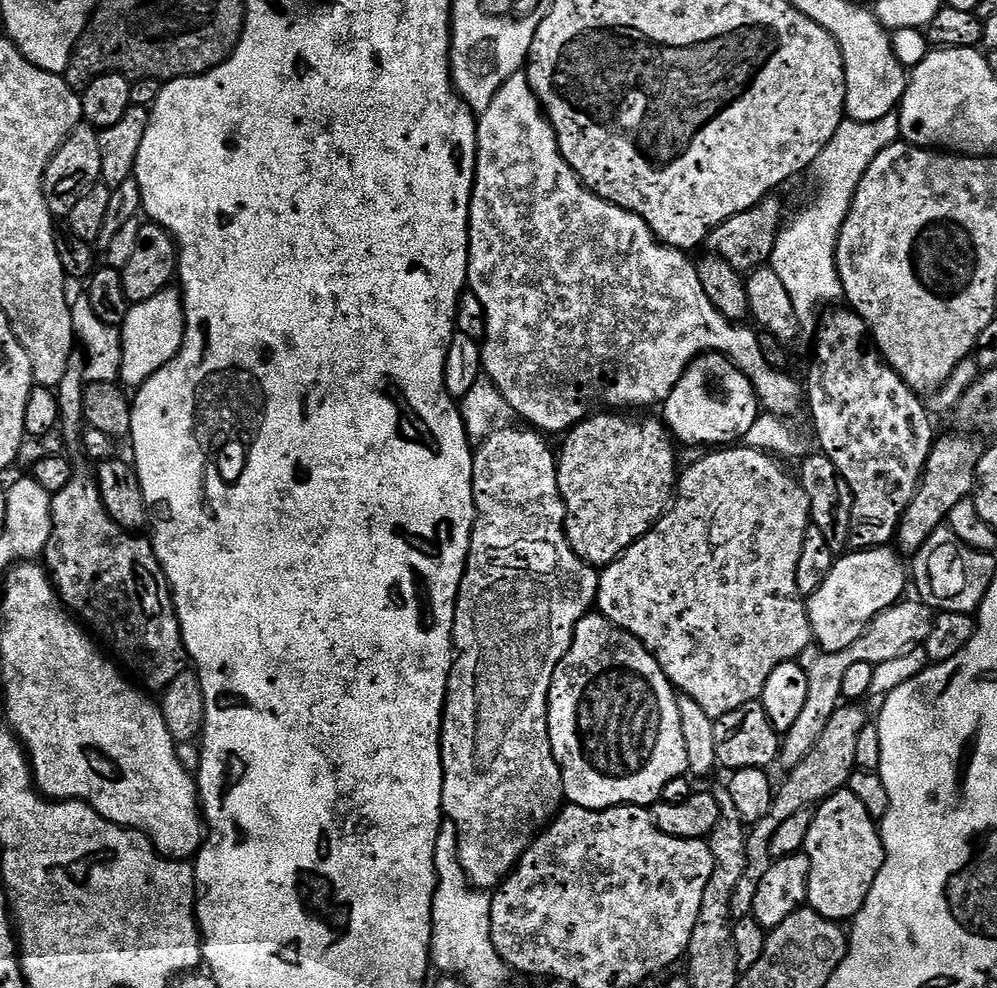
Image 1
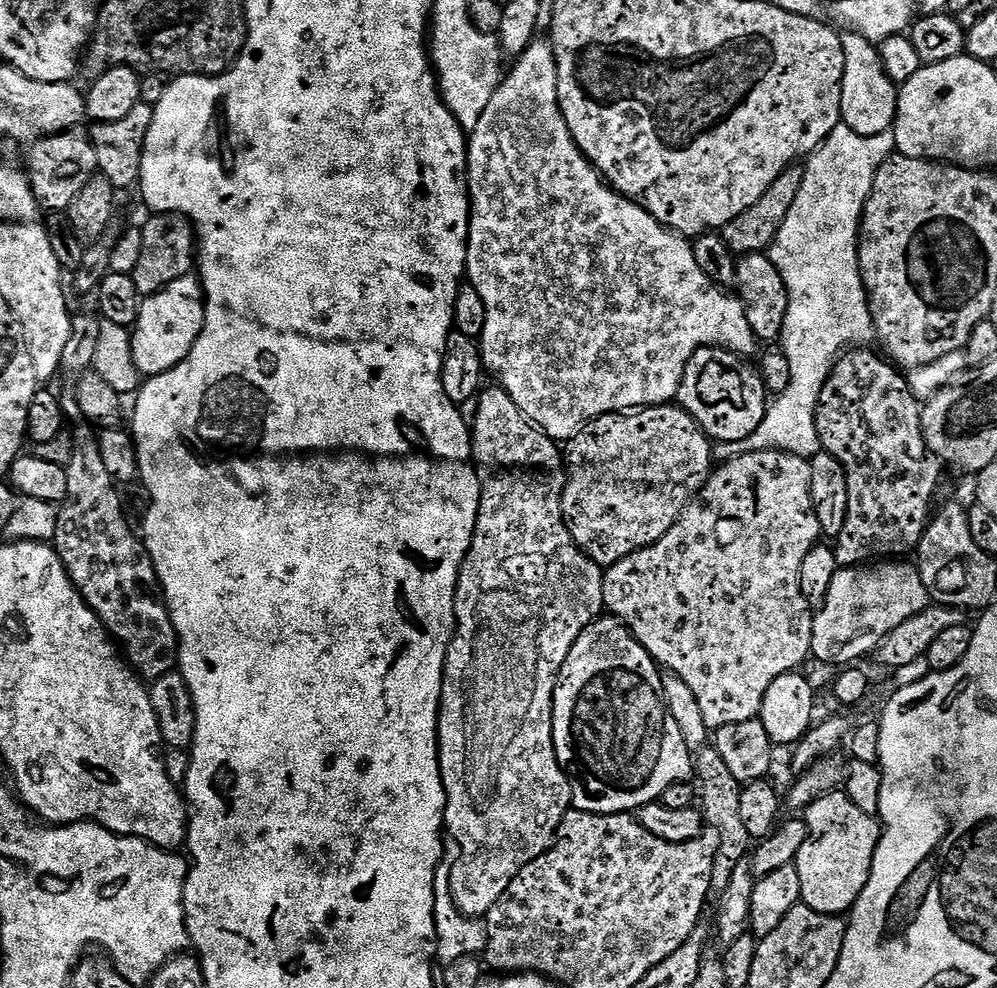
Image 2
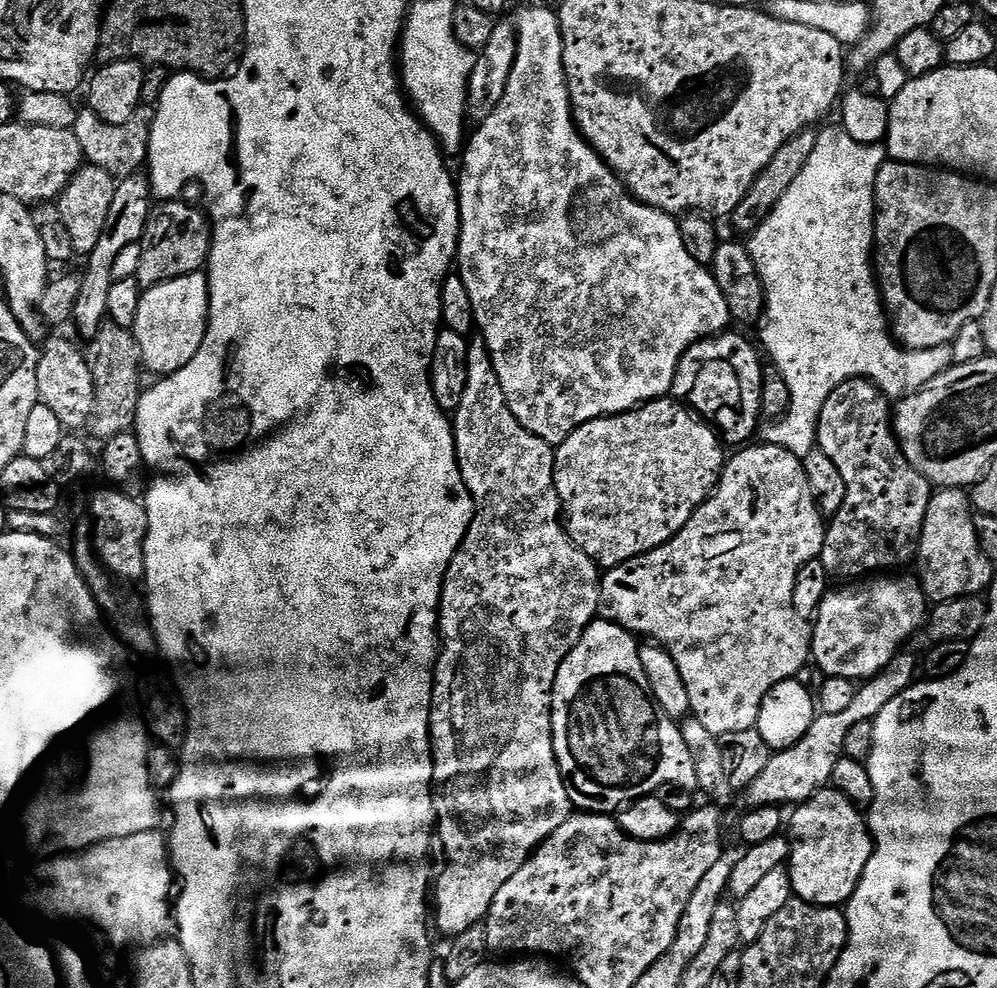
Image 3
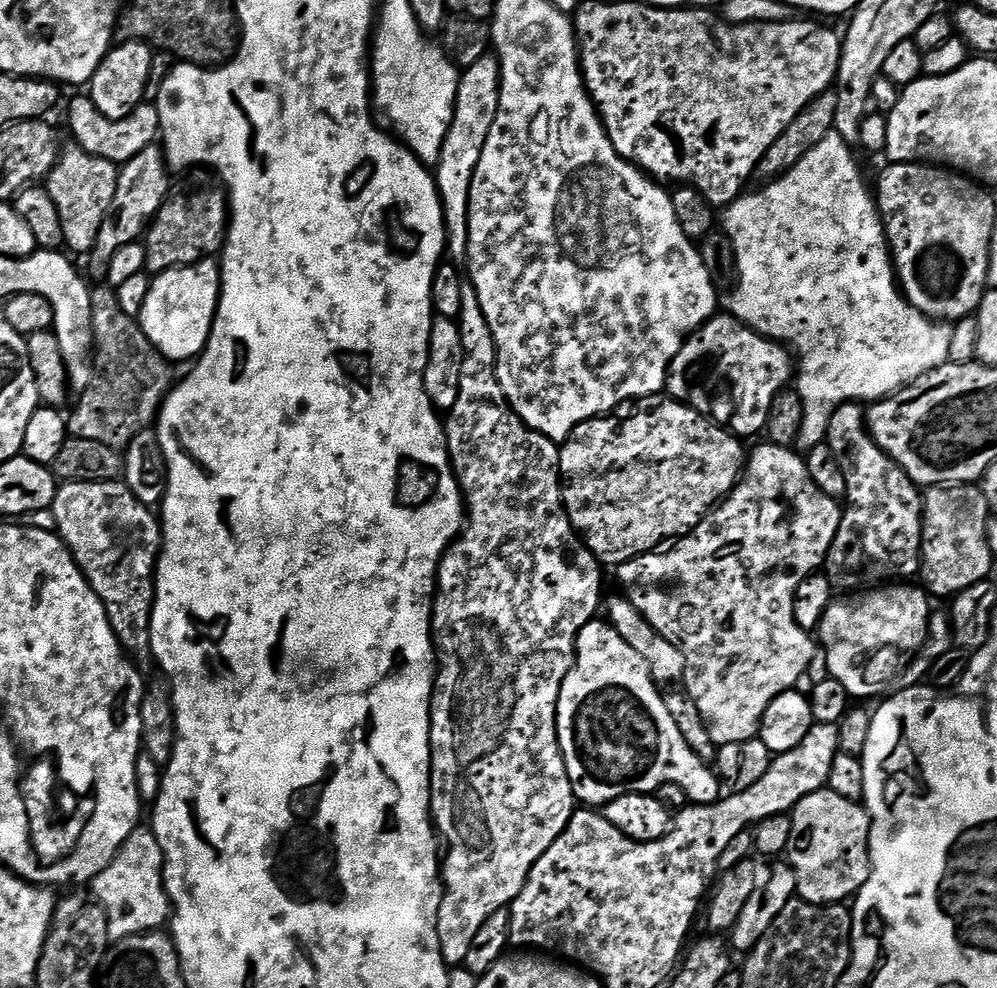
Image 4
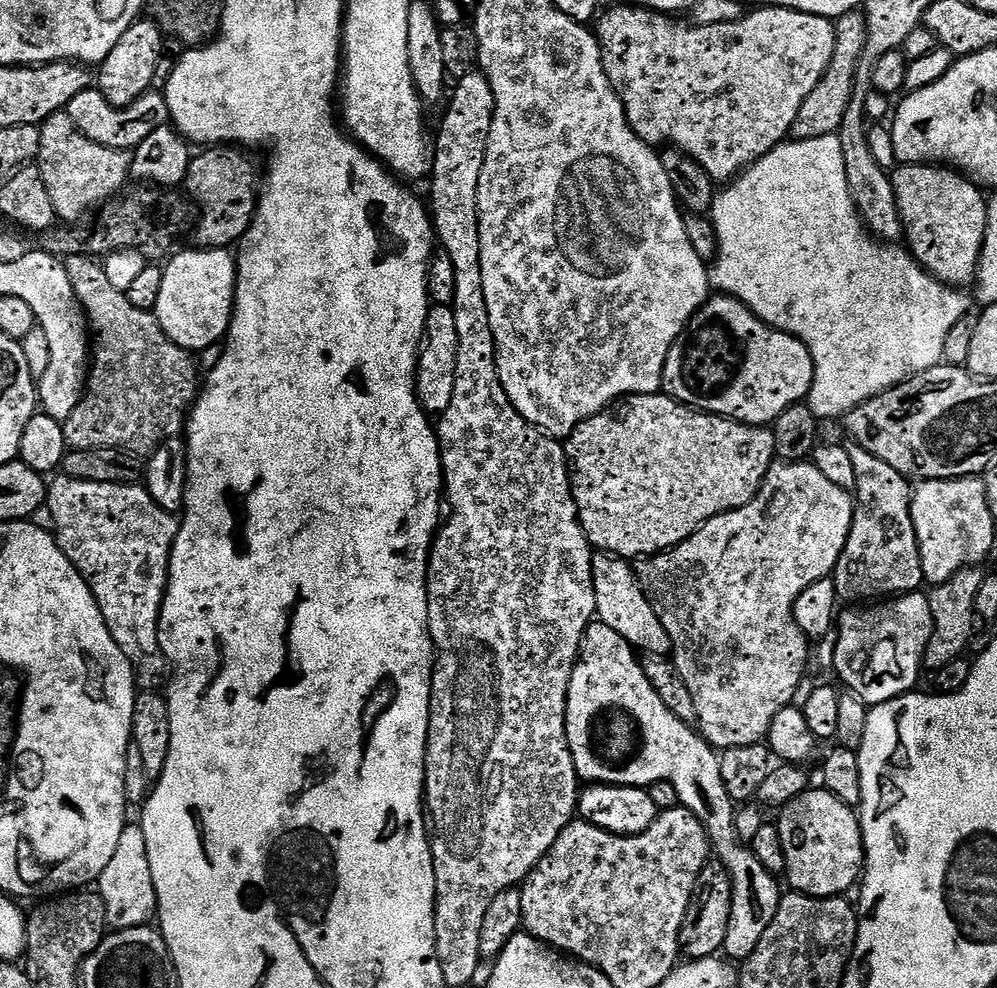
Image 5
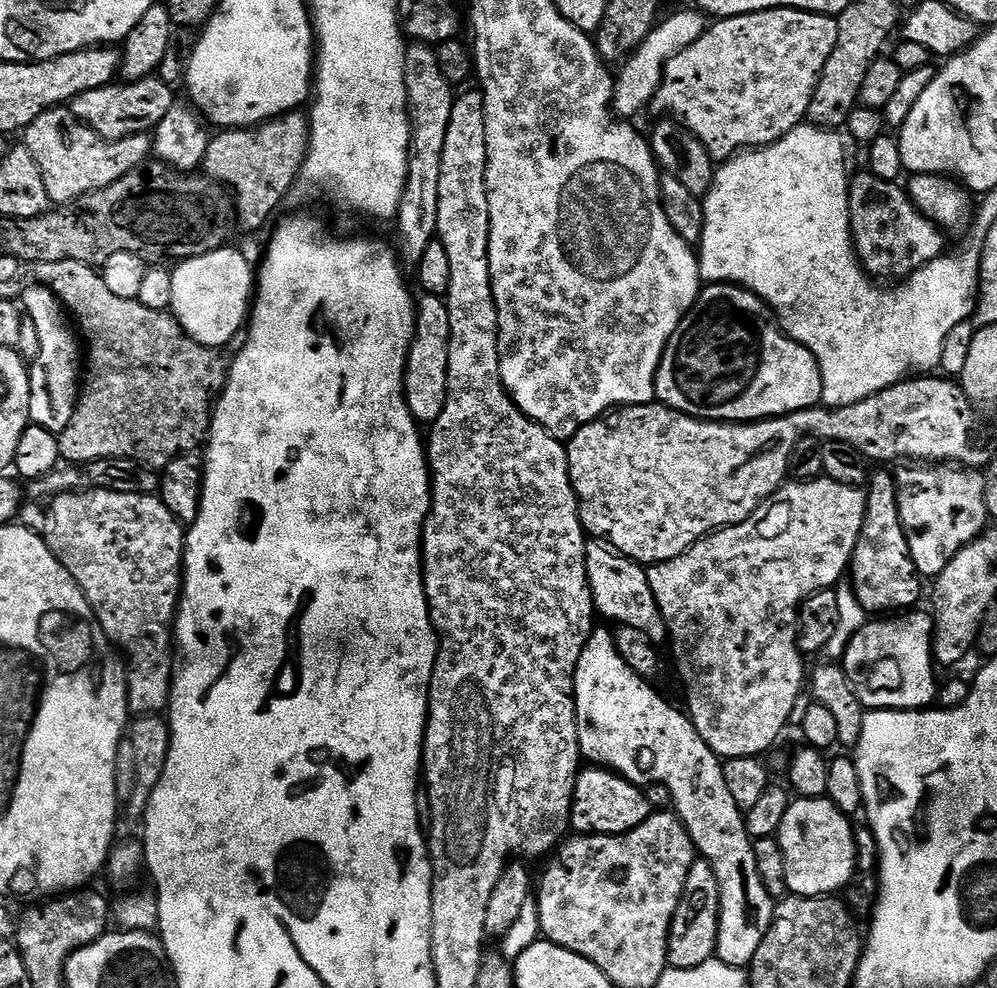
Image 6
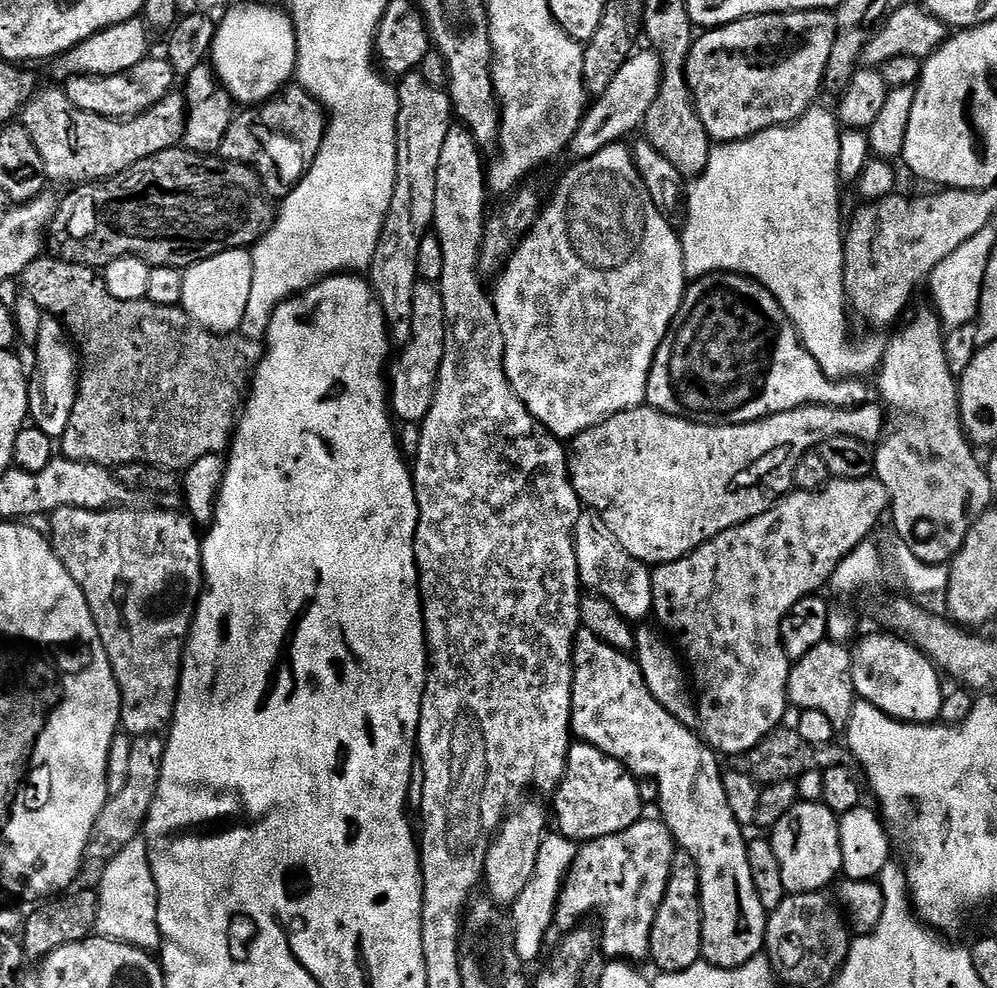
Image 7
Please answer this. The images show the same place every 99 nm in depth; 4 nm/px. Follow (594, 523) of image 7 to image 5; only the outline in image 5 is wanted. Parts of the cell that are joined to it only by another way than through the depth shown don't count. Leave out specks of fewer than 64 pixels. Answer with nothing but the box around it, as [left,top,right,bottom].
[592,551,671,656]

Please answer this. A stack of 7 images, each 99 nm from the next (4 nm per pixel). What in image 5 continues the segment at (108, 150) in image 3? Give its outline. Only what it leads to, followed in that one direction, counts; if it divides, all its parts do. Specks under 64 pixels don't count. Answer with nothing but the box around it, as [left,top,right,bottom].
[66,86,172,152]

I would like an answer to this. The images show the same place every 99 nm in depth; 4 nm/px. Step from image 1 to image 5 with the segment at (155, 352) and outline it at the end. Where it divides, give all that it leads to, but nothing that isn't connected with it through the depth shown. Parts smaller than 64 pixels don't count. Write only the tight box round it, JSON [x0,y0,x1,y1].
[154,248,236,354]

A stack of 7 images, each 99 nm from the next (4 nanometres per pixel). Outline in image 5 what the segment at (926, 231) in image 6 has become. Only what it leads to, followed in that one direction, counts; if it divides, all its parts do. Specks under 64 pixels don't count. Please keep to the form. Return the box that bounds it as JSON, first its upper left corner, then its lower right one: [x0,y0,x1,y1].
[838,66,904,242]

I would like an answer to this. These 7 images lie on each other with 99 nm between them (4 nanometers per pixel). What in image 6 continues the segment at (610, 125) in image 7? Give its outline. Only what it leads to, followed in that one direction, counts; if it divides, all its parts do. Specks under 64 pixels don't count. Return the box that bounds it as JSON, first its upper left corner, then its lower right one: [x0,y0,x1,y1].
[611,6,710,118]

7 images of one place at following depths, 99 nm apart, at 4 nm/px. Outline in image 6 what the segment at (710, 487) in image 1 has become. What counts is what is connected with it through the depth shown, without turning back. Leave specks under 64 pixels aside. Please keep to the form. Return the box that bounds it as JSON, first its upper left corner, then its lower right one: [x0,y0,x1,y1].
[647,478,868,760]

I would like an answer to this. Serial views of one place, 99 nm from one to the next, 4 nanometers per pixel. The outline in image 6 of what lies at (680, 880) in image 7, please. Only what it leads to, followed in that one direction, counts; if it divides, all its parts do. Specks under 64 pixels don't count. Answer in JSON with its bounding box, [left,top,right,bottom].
[668,858,720,970]

